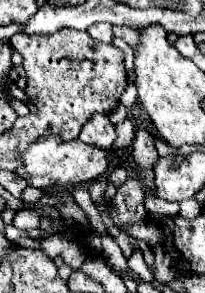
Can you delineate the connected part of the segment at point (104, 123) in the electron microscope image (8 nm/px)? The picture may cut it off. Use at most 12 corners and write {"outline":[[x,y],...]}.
{"outline":[[94,115],[80,141],[110,149],[116,131],[108,115]]}

